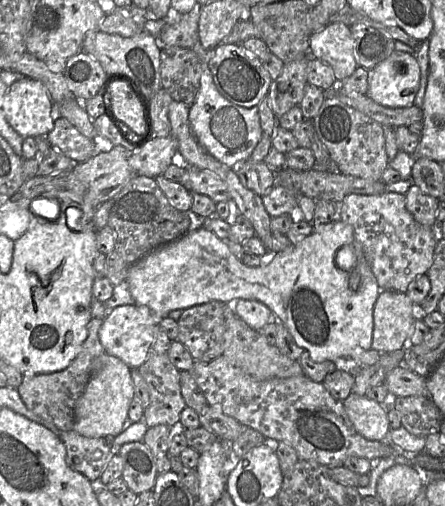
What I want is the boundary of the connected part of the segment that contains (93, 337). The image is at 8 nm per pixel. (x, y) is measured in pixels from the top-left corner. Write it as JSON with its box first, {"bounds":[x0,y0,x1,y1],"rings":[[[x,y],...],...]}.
{"bounds":[17,318,105,431],"rings":[[[92,318],[89,321],[88,335],[82,349],[66,369],[52,373],[23,376],[22,383],[17,388],[22,401],[30,411],[62,431],[73,430],[76,401],[89,381],[94,360],[105,353],[98,335],[102,323],[103,319],[100,318]]]}

